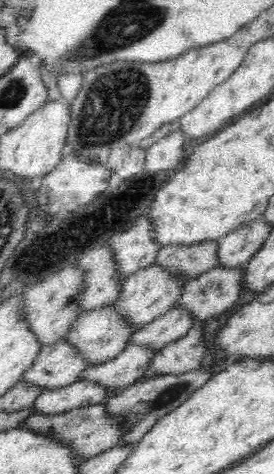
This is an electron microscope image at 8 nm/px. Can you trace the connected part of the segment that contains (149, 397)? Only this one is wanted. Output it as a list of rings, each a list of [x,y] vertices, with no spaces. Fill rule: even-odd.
[[[196,368],[190,372],[182,372],[182,374],[158,374],[158,376],[150,376],[150,378],[142,378],[135,381],[134,384],[124,387],[124,391],[115,397],[109,397],[106,404],[110,413],[122,413],[128,421],[129,432],[125,442],[122,444],[137,444],[142,440],[144,434],[147,434],[168,412],[176,410],[182,402],[188,400],[202,384],[205,384],[212,377],[210,368]]]

